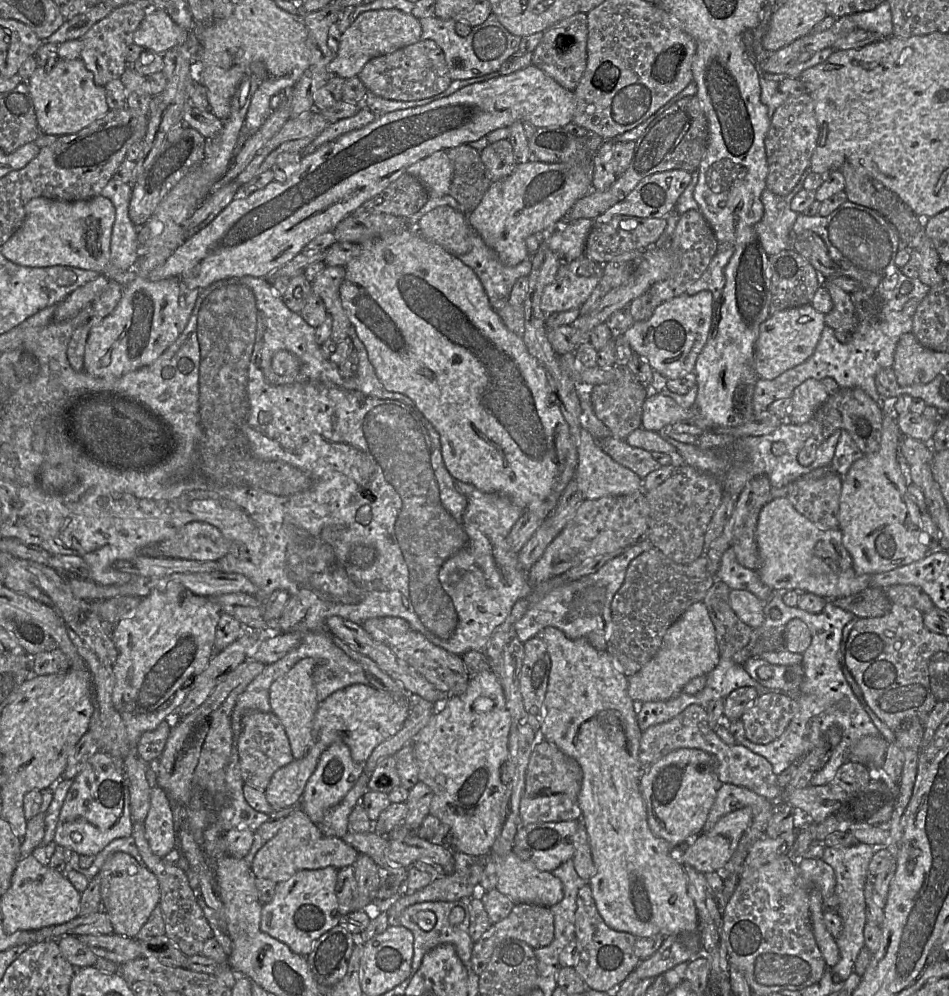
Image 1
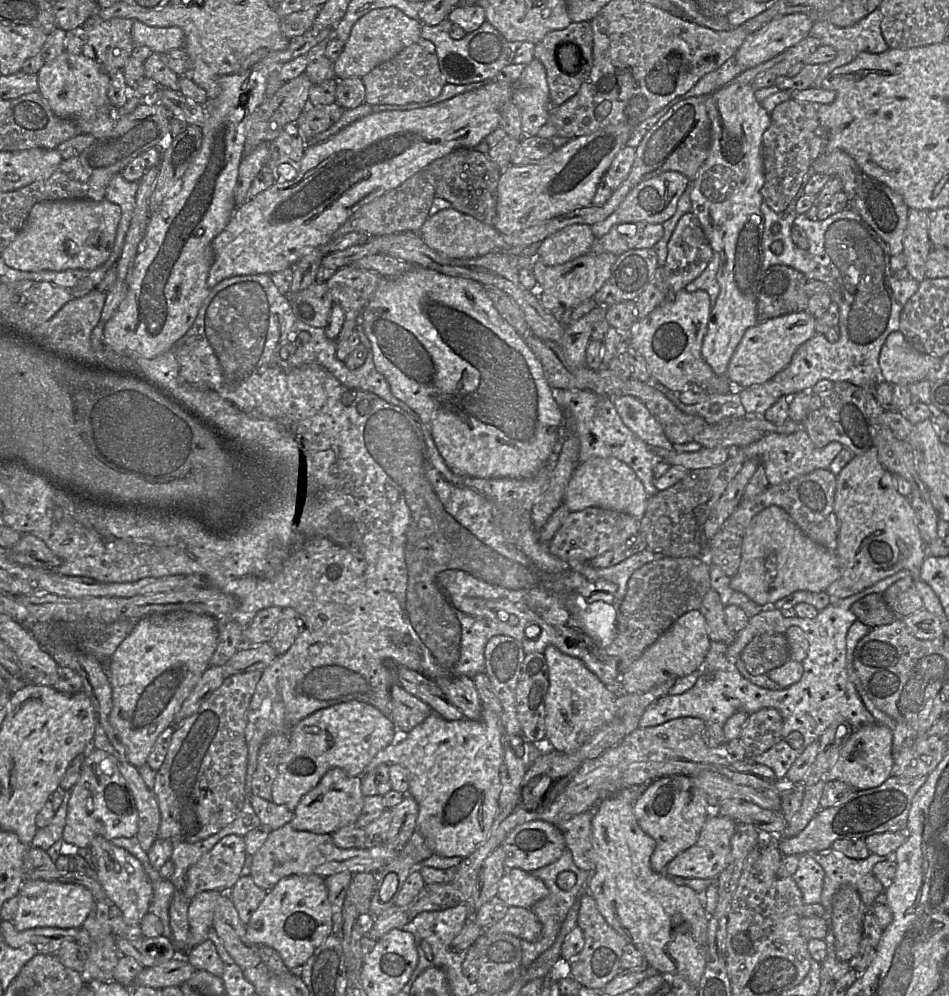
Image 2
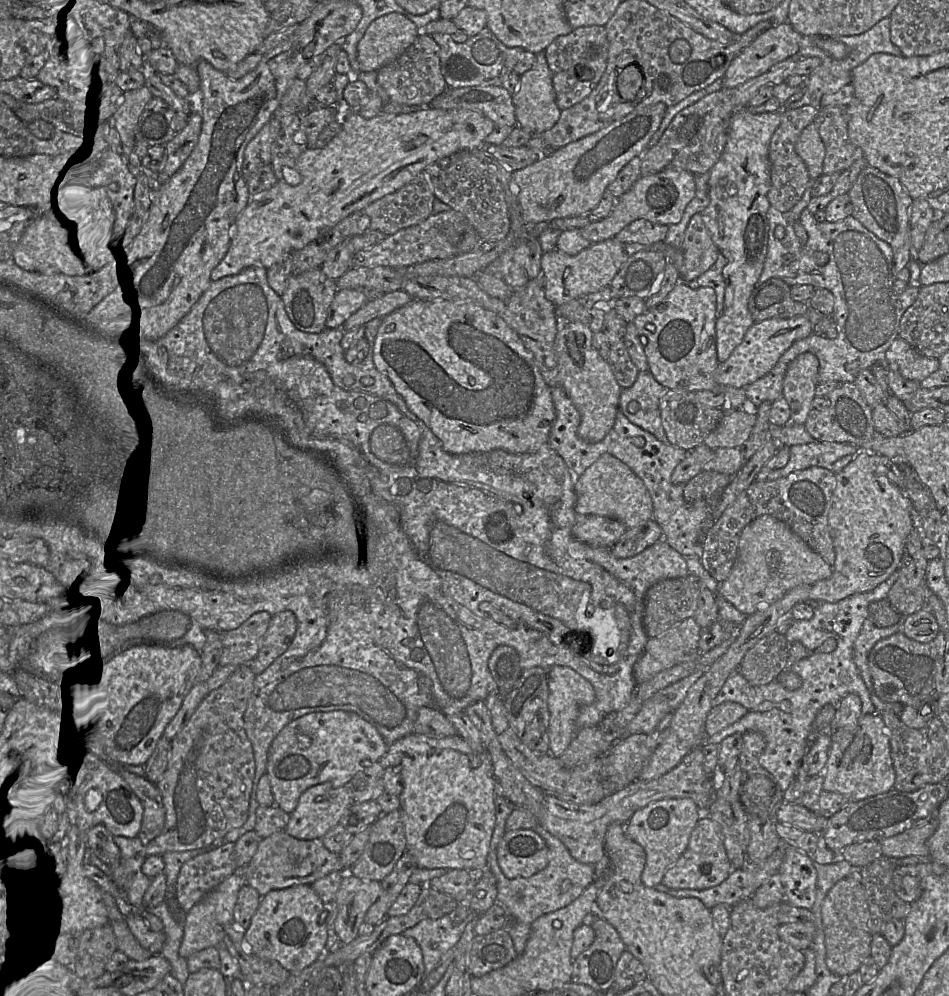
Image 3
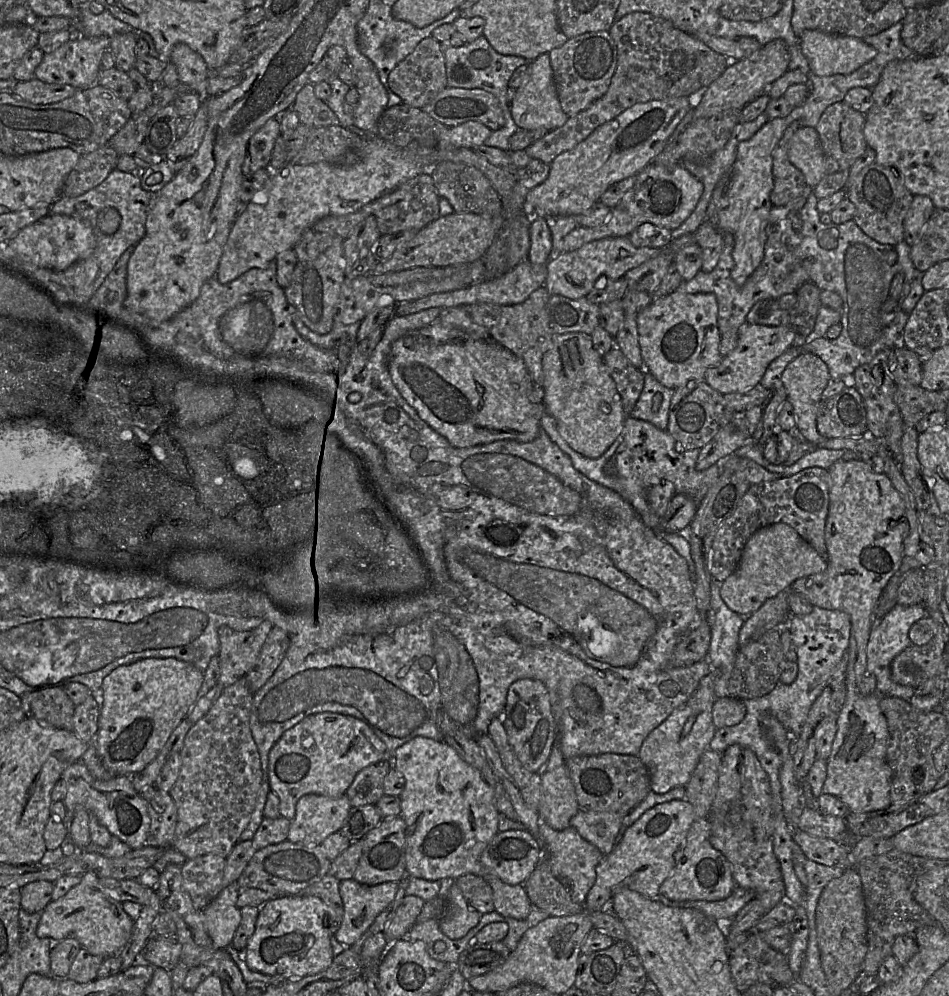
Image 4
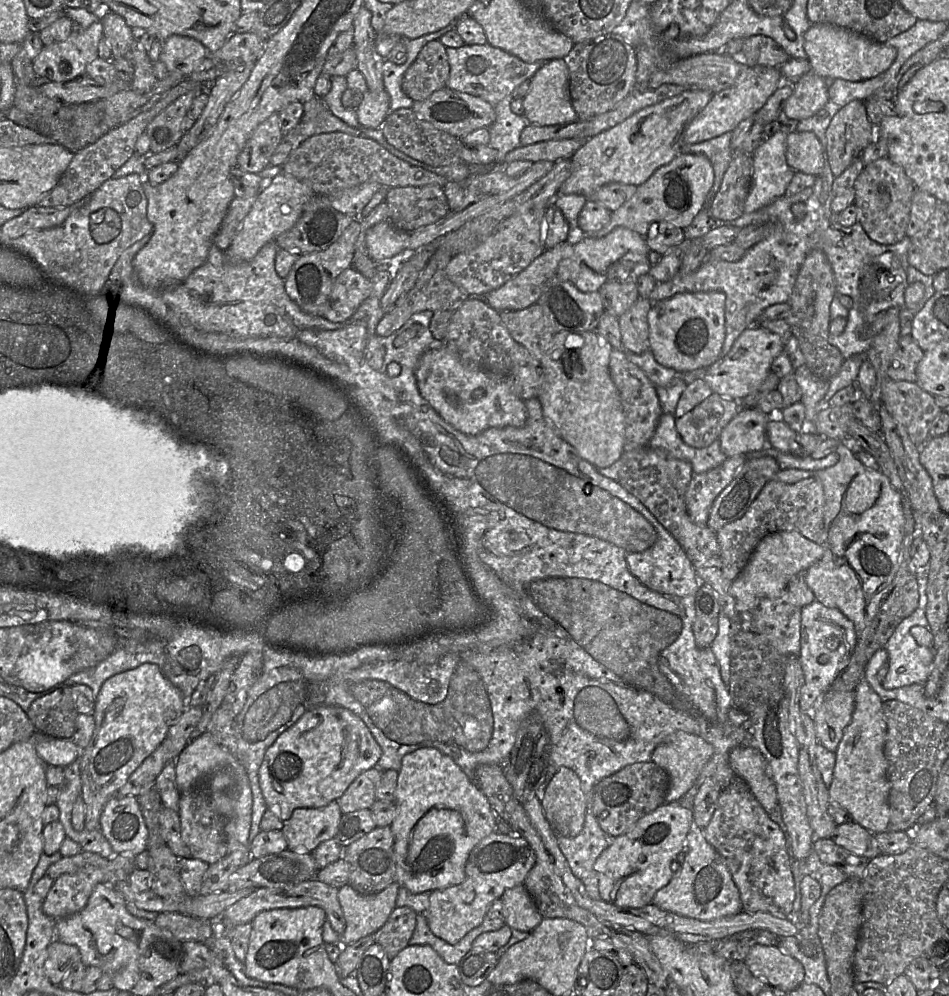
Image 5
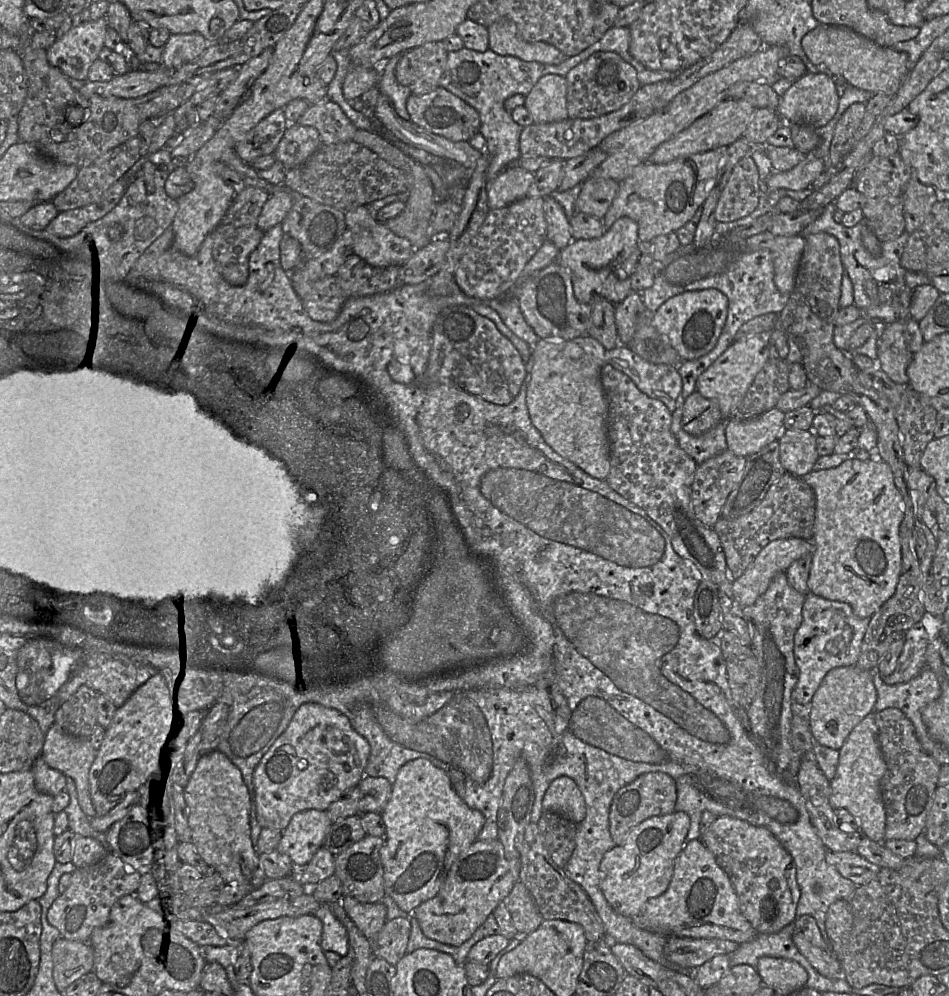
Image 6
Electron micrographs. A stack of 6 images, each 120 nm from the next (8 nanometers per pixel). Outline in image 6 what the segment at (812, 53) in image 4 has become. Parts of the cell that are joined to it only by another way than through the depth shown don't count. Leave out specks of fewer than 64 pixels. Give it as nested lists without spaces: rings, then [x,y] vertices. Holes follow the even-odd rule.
[[[819,24],[804,35],[801,46],[818,70],[833,77],[842,77],[851,86],[872,94],[895,96],[910,71],[906,52],[879,46],[844,26]]]

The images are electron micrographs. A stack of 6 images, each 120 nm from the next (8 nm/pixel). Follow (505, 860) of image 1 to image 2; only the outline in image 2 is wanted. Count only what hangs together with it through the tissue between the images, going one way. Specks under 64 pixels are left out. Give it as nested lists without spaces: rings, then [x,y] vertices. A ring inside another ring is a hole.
[[[508,868],[500,880],[498,896],[508,906],[532,908],[549,894],[547,886],[532,873]]]

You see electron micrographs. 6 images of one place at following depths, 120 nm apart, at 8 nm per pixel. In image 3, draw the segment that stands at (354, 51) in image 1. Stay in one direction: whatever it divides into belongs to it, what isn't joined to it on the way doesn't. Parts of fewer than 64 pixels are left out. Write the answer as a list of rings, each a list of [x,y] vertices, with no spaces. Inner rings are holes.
[[[400,13],[375,19],[357,45],[359,72],[378,71],[395,61],[418,36],[417,26]]]

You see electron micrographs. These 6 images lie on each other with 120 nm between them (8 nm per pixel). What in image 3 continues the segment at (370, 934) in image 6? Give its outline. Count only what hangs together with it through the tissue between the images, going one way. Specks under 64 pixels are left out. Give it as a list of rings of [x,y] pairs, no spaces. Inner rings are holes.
[[[346,877],[337,894],[338,916],[335,931],[343,945],[356,942],[369,908],[382,893],[382,881]]]

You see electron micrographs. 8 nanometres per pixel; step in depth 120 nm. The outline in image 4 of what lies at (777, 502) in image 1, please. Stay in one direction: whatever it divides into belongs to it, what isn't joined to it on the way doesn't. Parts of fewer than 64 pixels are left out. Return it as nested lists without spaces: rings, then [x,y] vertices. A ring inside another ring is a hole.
[[[774,523],[758,529],[747,540],[736,570],[722,583],[720,595],[734,612],[750,616],[766,600],[787,589],[797,579],[823,572],[826,559],[786,523]]]

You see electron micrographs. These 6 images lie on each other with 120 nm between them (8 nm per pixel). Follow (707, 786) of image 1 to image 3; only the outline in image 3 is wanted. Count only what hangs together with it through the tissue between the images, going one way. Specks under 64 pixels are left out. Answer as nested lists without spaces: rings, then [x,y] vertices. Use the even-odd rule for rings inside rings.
[[[667,798],[652,802],[631,816],[625,825],[625,834],[641,845],[646,853],[641,875],[645,886],[656,888],[663,881],[666,871],[687,849],[691,833],[704,813],[690,798]]]

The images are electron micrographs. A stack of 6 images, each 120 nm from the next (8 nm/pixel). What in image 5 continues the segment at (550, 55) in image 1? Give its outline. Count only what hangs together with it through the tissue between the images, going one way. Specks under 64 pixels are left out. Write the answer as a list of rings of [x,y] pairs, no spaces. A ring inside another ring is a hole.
[[[612,35],[574,44],[564,57],[569,71],[569,94],[577,120],[607,112],[625,99],[636,85],[636,49]]]

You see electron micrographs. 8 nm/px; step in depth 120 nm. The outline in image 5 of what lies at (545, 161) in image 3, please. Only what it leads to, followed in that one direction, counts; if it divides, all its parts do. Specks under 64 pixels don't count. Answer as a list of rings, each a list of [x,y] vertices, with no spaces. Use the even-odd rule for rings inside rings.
[[[702,90],[682,92],[643,108],[614,127],[585,140],[570,158],[571,174],[557,194],[582,194],[589,199],[599,187],[609,183],[641,185],[679,153],[682,132],[705,108],[713,94]]]

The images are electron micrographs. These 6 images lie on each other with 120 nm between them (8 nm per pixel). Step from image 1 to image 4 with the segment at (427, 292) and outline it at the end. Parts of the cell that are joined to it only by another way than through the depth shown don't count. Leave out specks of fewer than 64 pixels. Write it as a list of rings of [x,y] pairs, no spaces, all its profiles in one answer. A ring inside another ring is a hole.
[[[435,321],[395,340],[387,366],[407,403],[454,447],[497,440],[530,442],[539,434],[544,407],[530,400],[534,381],[525,362],[492,339],[472,339],[463,331]]]

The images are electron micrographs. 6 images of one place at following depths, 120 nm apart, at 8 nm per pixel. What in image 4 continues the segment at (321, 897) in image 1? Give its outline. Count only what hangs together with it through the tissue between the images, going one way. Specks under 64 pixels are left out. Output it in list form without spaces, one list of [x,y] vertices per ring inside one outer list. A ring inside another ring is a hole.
[[[278,896],[258,911],[255,931],[243,951],[243,960],[255,972],[299,979],[328,969],[333,961],[329,908],[316,896]]]

